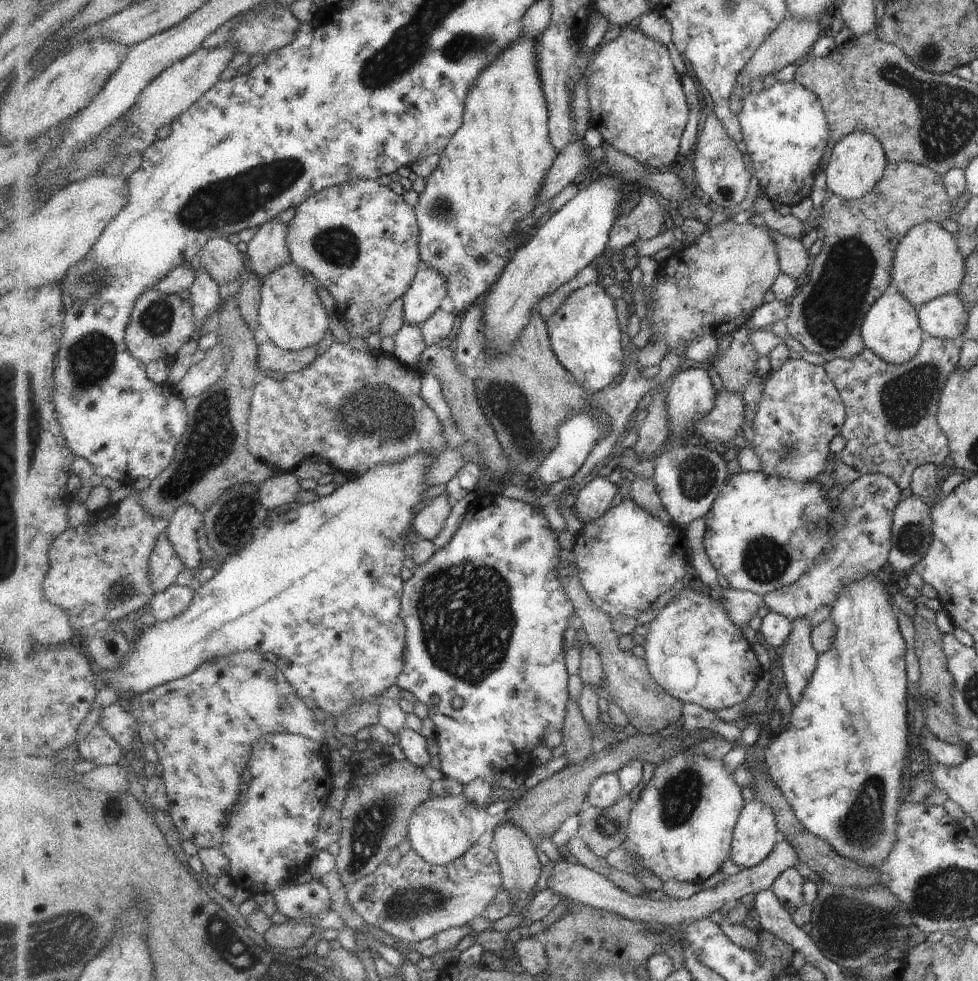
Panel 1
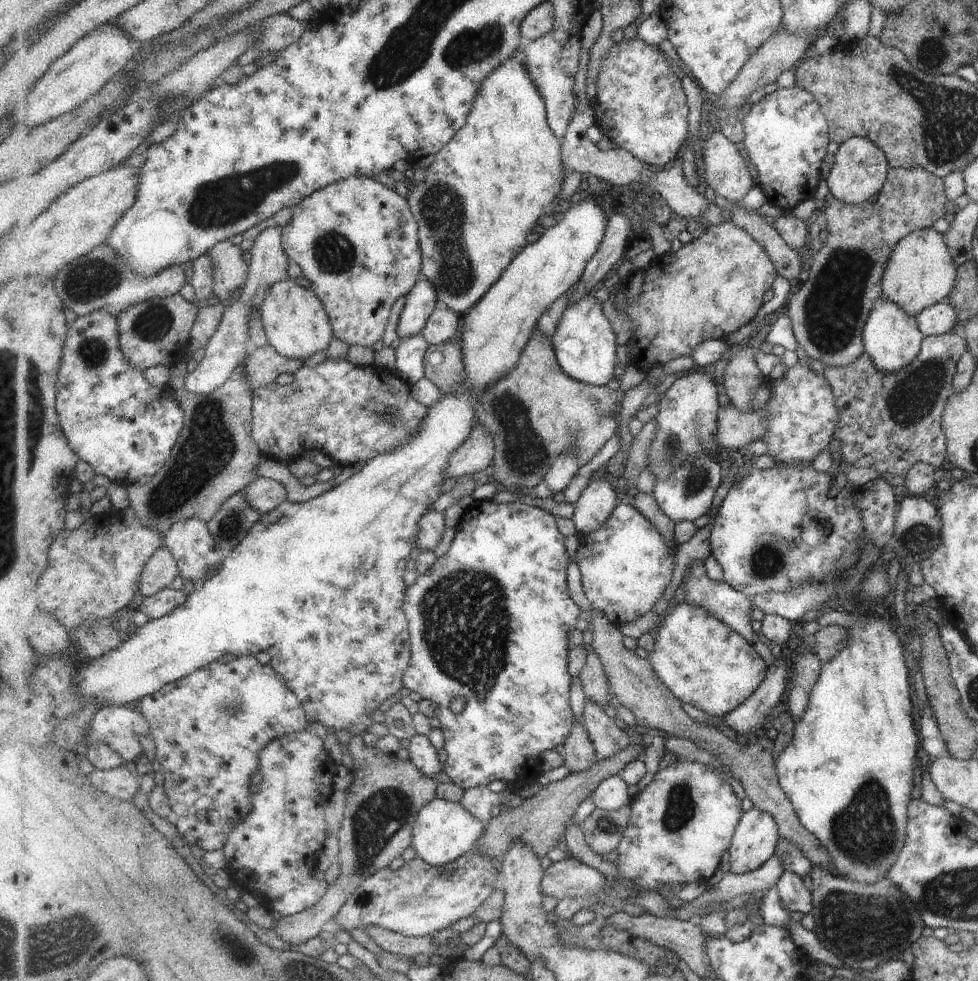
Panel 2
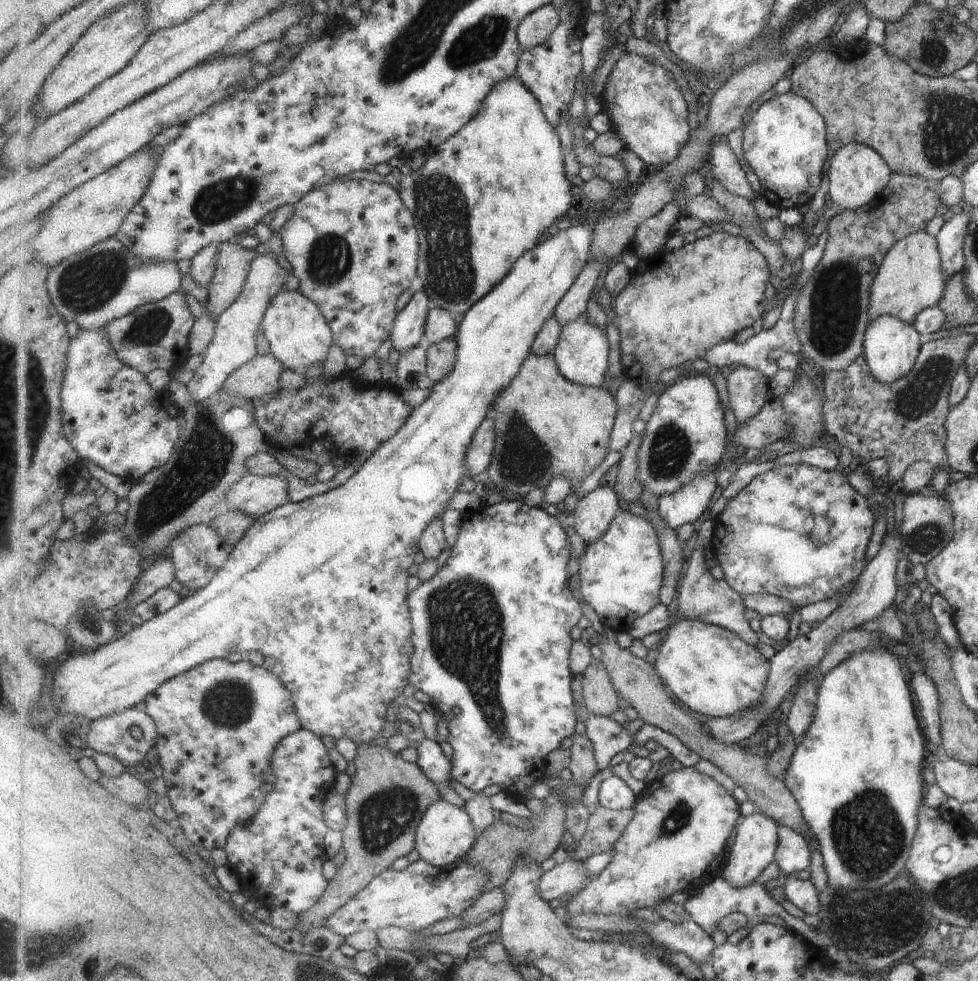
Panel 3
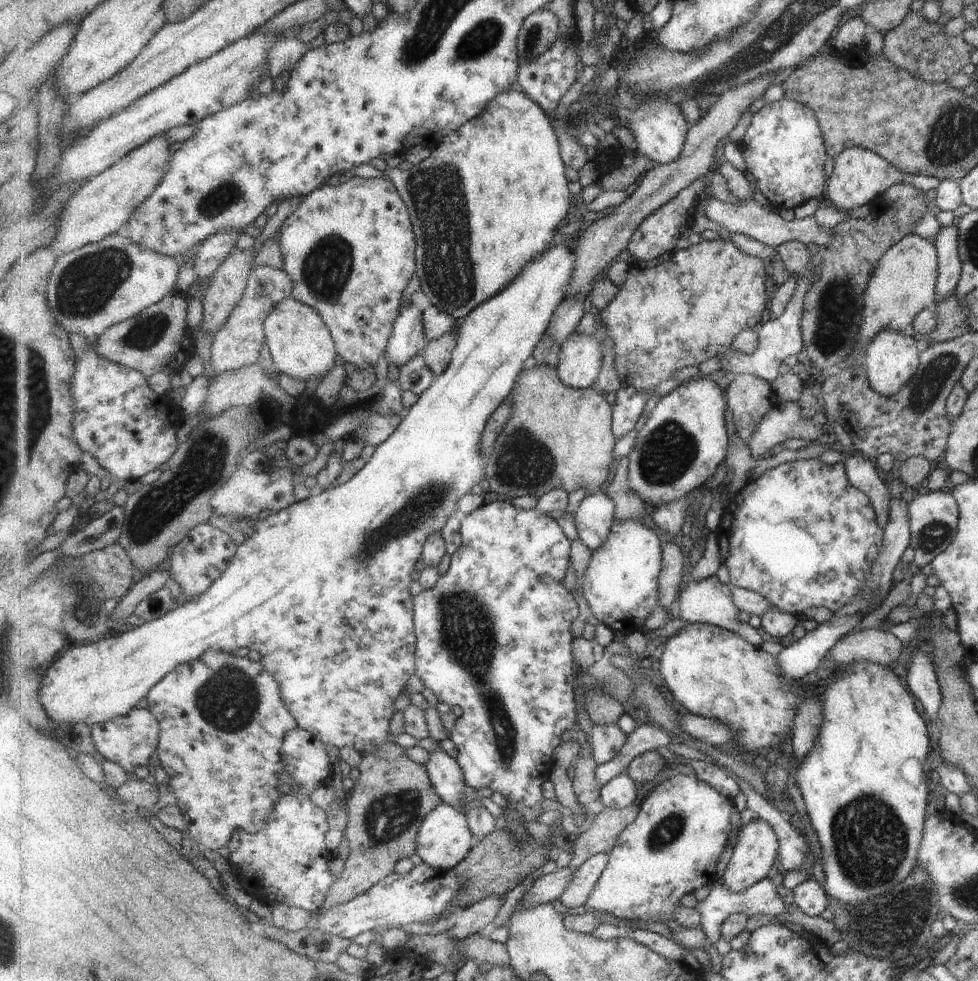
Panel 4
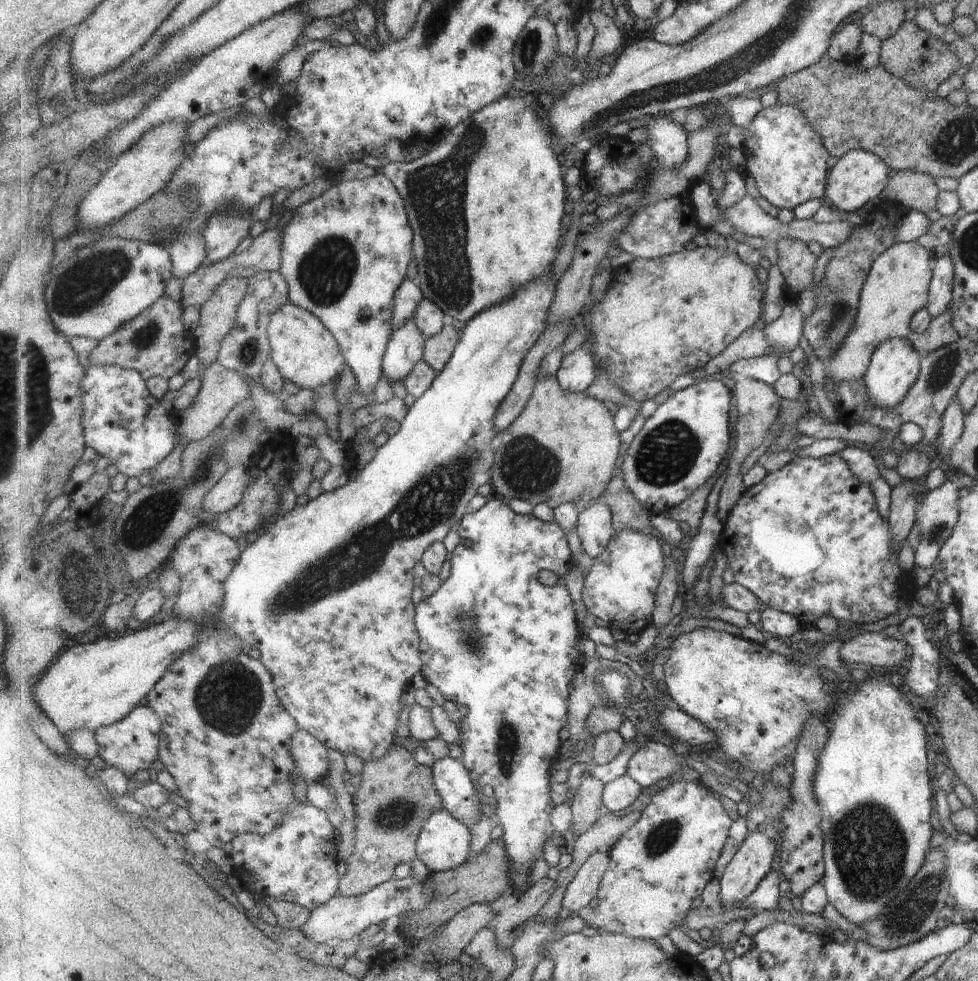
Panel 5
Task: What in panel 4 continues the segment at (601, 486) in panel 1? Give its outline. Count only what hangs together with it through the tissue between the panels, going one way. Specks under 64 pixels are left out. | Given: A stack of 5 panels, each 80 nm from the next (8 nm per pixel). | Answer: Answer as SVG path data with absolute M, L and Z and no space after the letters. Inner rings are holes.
M603 490L589 493L579 503L574 517L578 538L591 552L608 541L614 526L615 503Z

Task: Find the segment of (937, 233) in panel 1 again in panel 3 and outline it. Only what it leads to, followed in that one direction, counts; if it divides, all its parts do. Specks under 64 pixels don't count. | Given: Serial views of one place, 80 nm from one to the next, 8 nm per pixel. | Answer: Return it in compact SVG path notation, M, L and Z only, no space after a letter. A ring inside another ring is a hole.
M917 232L900 239L883 256L881 266L873 278L870 307L867 308L868 321L873 320L875 316L887 314L895 316L905 324L912 324L919 312L935 307L943 296L946 283L939 258L936 239L927 232Z

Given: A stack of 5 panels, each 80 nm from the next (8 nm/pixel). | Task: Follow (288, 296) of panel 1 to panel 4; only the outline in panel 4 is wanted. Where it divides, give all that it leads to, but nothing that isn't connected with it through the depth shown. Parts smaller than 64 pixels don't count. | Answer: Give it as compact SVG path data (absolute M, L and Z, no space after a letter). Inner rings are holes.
M293 296L281 301L265 319L266 343L274 358L277 372L294 379L311 380L323 378L331 372L337 360L338 348L326 322L311 306L295 300Z

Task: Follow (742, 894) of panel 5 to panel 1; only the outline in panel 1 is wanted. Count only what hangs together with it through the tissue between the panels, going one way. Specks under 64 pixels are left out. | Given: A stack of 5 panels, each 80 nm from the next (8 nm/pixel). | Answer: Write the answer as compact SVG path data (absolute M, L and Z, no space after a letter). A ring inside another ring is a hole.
M752 800L742 810L734 832L731 859L742 869L761 864L783 839L773 809Z

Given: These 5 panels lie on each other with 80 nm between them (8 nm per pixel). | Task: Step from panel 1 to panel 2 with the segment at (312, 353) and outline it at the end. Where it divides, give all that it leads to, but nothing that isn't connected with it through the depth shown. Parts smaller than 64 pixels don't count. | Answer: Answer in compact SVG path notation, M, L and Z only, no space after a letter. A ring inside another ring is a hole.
M270 344L265 348L253 348L251 356L244 364L244 372L246 379L255 390L257 387L274 383L277 376L281 376L285 372L294 374L304 366L303 361L284 357Z

